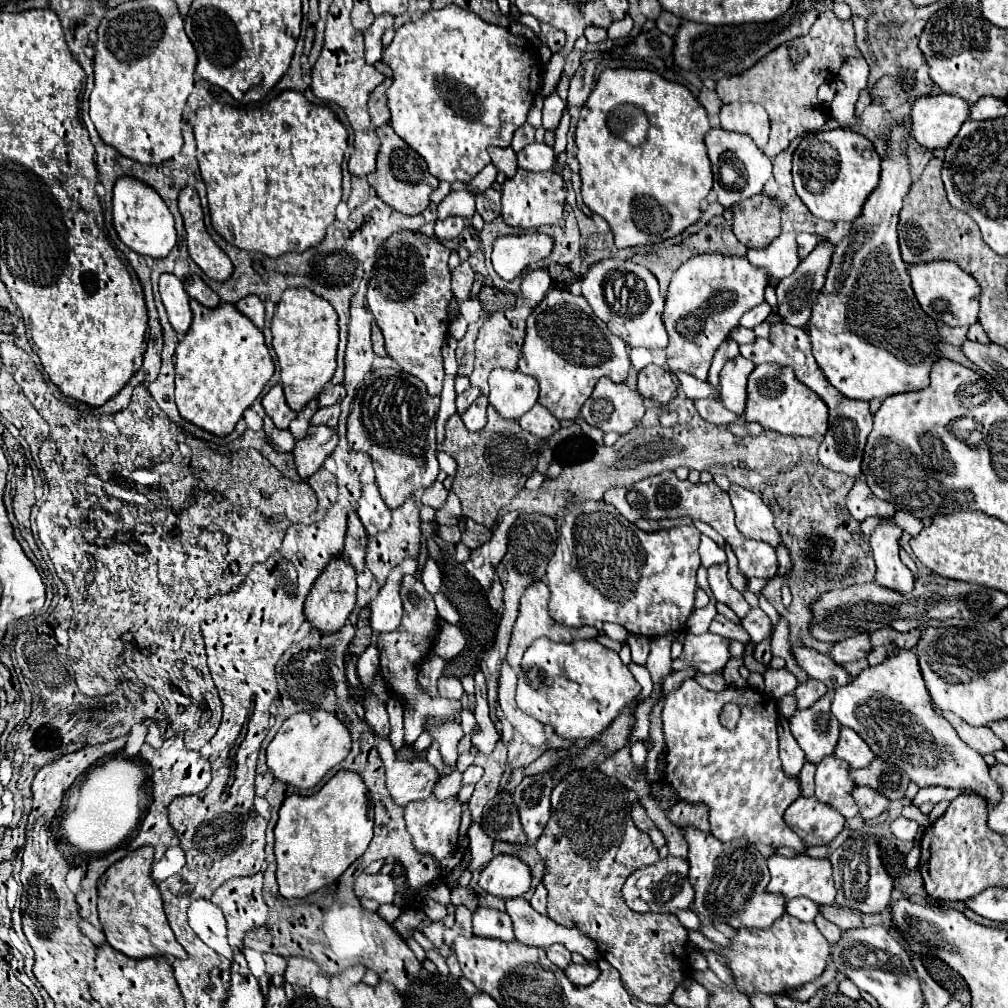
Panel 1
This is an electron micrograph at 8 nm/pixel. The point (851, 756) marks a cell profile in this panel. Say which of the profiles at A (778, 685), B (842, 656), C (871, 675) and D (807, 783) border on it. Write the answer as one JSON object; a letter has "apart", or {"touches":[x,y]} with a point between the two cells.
{"A":"apart","B":"apart","C":{"touches":[860,737]},"D":"apart"}

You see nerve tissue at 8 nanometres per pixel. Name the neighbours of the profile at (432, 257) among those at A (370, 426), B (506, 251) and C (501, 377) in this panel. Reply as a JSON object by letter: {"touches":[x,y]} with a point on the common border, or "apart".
{"A":{"touches":[420,381]},"B":"apart","C":"apart"}

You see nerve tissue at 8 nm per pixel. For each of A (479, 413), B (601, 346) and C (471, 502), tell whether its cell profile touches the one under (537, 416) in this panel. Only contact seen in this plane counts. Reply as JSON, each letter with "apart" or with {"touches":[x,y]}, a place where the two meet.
{"A":"apart","B":{"touches":[548,410]},"C":{"touches":[529,432]}}

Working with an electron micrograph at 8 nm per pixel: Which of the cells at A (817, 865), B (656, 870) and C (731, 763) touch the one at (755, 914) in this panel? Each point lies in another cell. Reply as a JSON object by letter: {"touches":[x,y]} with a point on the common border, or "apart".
{"A":{"touches":[769,881]},"B":{"touches":[689,880]},"C":{"touches":[732,840]}}

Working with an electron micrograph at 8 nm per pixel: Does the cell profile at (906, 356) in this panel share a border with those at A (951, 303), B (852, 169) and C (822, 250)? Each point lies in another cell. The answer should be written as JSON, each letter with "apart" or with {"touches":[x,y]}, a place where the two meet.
{"A":{"touches":[917,299]},"B":{"touches":[871,191]},"C":{"touches":[822,288]}}

